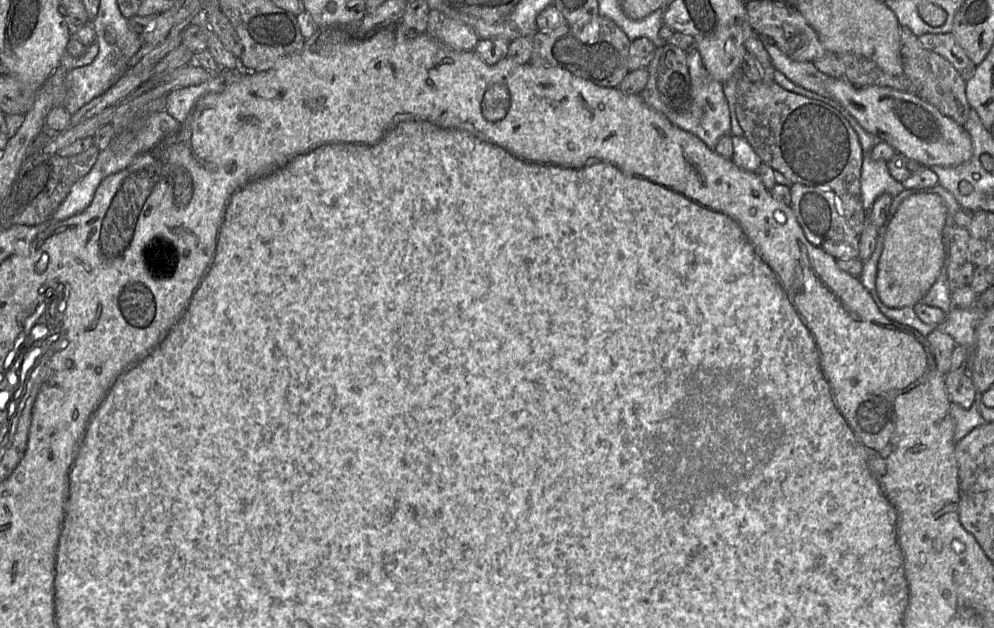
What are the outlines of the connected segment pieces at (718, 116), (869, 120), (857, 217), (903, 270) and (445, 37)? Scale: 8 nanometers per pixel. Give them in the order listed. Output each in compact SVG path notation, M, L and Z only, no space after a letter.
M697 49L687 54L687 64L691 80L689 108L673 109L669 107L657 92L660 102L665 107L666 118L678 128L700 138L710 149L715 148L719 138L731 134L731 117L722 83L714 79L705 68Z
M828 77L825 88L829 98L842 104L864 130L924 167L957 166L972 156L971 137L965 128L914 93L880 86L856 88L845 77Z
M742 75L736 86L736 96L737 120L744 131L744 136L761 158L762 163L782 173L793 184L832 191L848 224L857 235L860 235L867 220L860 186L863 150L859 137L849 121L830 105L790 92L775 81L771 83L753 82Z
M913 194L899 205L889 221L877 266L876 291L884 305L890 308L913 307L933 285L944 263L946 217L947 207L937 194Z
M430 9L426 33L457 51L474 50L480 40L472 27L450 18L438 9Z

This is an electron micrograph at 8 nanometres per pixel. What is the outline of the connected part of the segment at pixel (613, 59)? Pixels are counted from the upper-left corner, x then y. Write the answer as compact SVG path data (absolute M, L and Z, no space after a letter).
M597 15L584 26L562 25L551 31L533 35L530 62L542 67L560 67L592 83L616 88L629 73L628 60L631 41L609 18Z

